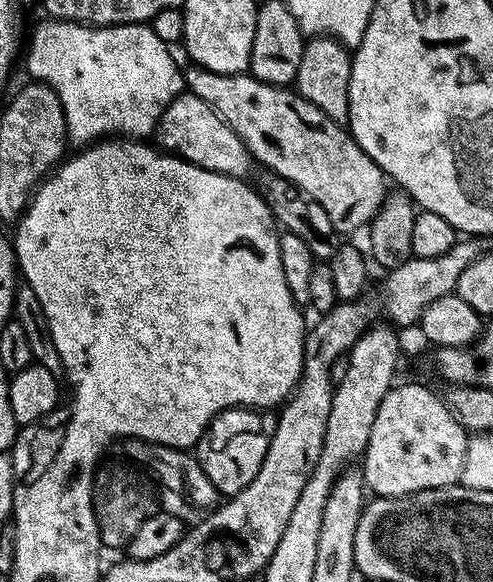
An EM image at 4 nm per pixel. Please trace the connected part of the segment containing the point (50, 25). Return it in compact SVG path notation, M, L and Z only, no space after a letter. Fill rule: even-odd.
M46 19L46 22L43 25L38 25L34 29L34 38L30 41L30 54L26 57L26 69L31 73L31 78L37 79L39 82L51 85L53 89L58 93L58 98L60 99L60 103L62 104L62 110L64 111L64 115L66 116L66 131L71 142L74 141L90 141L86 143L94 143L99 139L105 138L102 137L105 133L114 133L110 135L121 135L126 139L146 139L146 136L153 134L155 132L156 126L160 118L162 118L162 112L174 102L174 98L178 96L179 93L183 92L184 89L184 73L180 68L178 70L178 61L173 57L171 46L167 45L164 39L160 39L160 35L156 35L156 31L149 24L146 23L135 23L133 25L87 25L81 21L64 21L61 19Z

